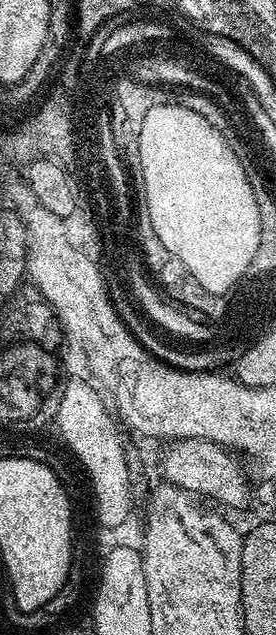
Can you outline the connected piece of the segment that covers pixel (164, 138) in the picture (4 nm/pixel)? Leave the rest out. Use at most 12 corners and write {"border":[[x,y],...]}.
{"border":[[192,109],[146,111],[141,165],[162,247],[227,294],[256,201]]}

